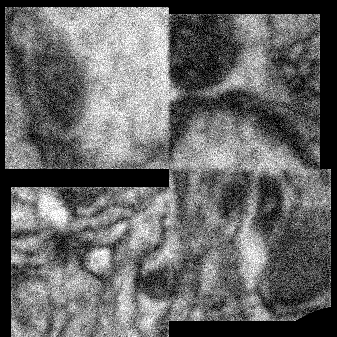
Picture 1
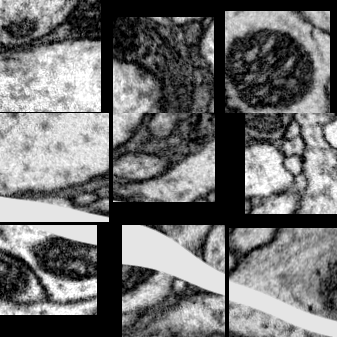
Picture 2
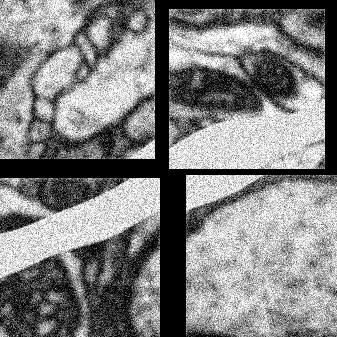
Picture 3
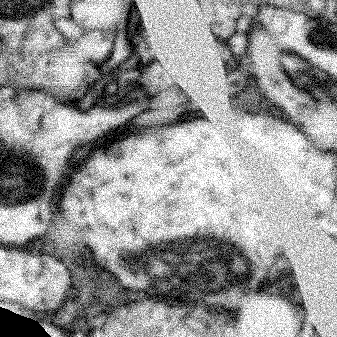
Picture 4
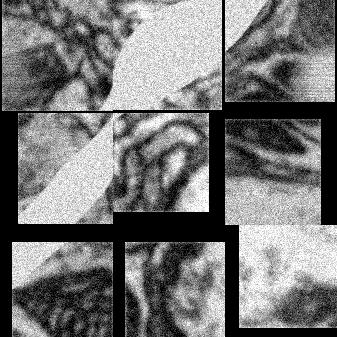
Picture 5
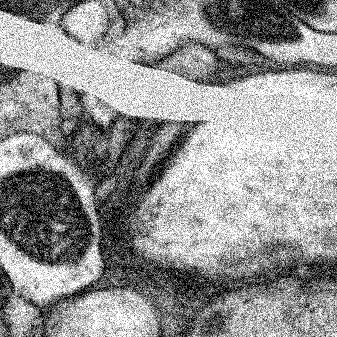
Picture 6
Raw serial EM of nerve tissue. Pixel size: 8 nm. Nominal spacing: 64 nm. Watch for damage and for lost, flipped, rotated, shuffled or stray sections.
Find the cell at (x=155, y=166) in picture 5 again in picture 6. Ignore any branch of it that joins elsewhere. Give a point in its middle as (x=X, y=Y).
(x=134, y=156)

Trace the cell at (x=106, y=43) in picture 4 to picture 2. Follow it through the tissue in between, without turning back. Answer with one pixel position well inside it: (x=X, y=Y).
(x=293, y=147)

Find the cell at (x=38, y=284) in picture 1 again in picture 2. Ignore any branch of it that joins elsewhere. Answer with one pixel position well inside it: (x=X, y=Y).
(x=140, y=166)

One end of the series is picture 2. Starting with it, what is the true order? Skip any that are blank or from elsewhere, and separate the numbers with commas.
2, 3, 6, 5, 1, 4

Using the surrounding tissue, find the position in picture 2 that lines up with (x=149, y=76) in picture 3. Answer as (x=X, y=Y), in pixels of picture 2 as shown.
(x=153, y=195)

